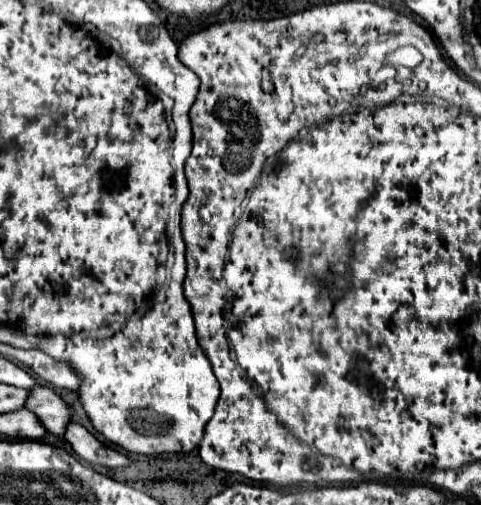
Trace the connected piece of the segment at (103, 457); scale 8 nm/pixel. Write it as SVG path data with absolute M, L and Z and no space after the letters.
M69 423L67 425L67 433L65 433L65 441L73 447L73 451L93 463L93 465L105 465L105 467L123 467L129 465L131 459L123 453L119 453L117 449L109 447L107 443L99 441L93 433L89 433L83 425L79 423Z

